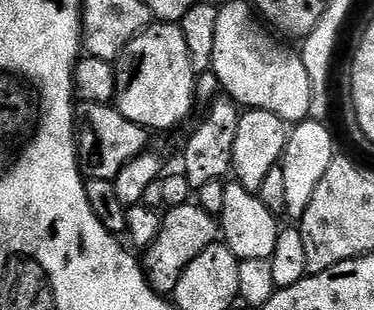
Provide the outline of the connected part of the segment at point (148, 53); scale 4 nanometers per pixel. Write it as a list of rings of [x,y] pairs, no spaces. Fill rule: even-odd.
[[[178,23],[148,25],[126,45],[114,67],[117,87],[113,104],[129,123],[137,123],[148,131],[171,129],[181,124],[197,105],[197,74]]]

